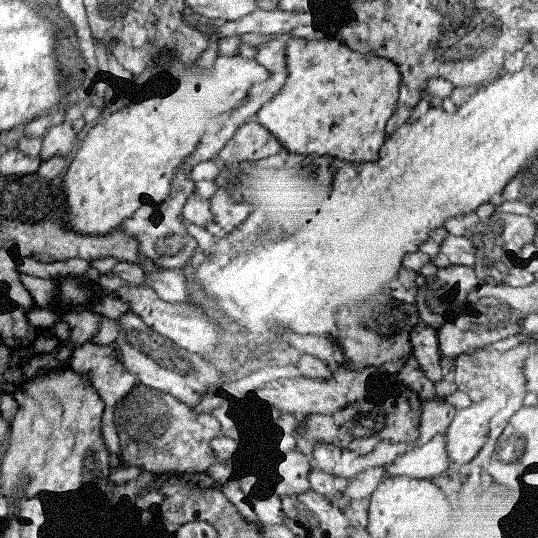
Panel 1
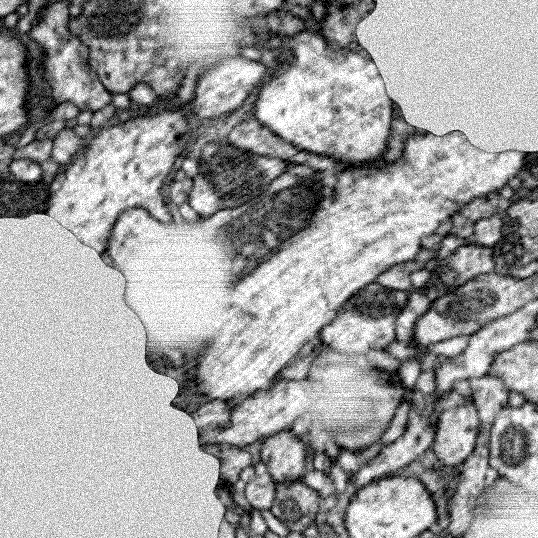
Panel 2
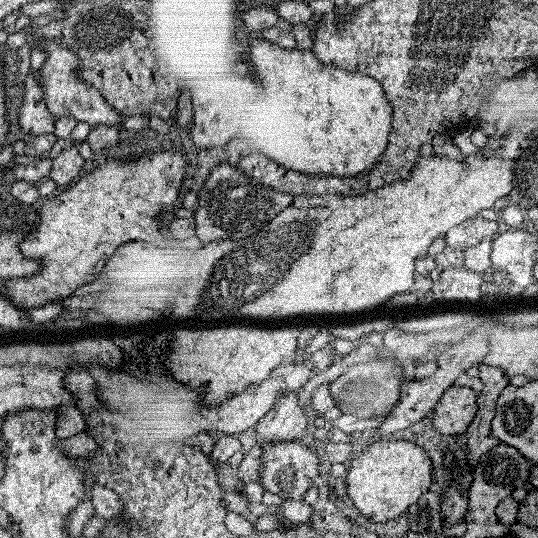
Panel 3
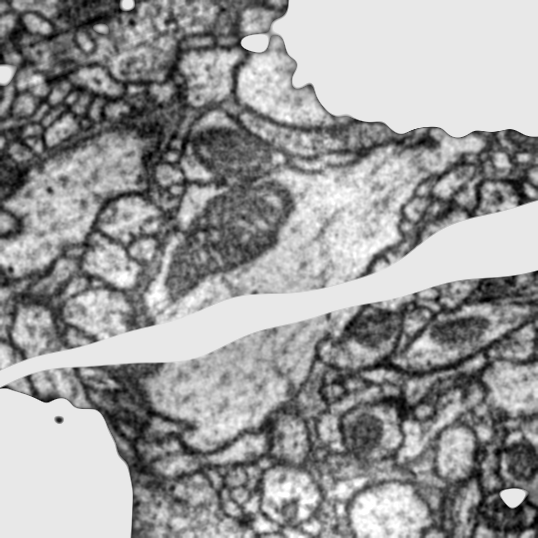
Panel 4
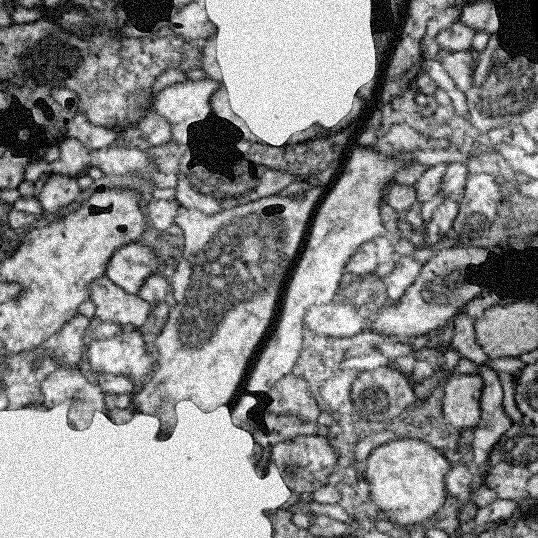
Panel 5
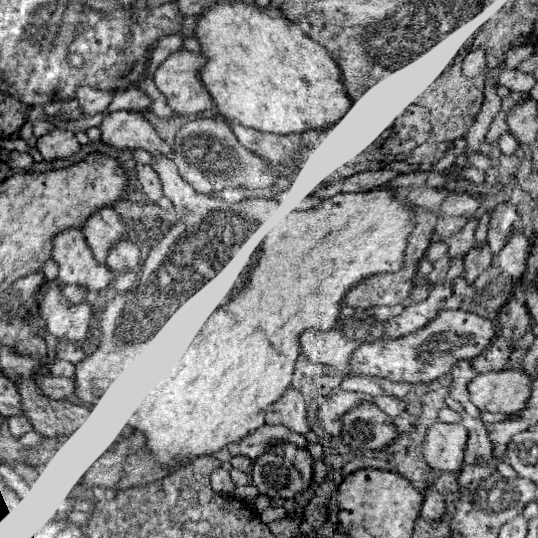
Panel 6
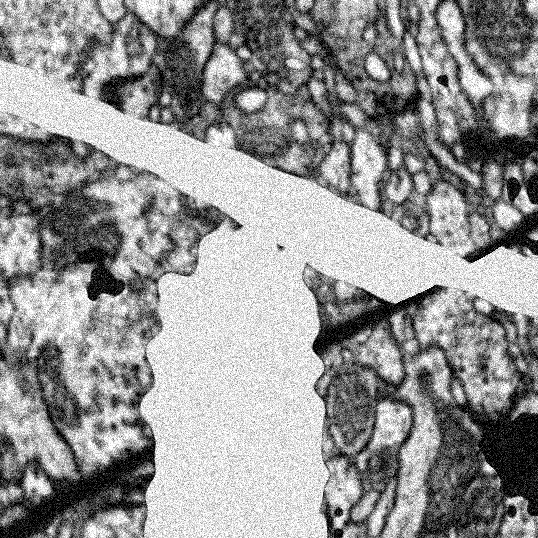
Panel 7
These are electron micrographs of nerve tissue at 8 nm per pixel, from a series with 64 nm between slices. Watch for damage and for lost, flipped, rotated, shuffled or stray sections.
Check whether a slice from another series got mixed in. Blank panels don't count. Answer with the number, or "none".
7

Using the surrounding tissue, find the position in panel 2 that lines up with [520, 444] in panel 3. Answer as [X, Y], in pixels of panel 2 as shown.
[515, 477]

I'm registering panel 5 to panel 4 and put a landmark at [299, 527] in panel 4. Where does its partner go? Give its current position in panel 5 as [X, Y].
[324, 497]

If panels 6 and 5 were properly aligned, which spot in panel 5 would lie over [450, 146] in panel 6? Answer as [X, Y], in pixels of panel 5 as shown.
[391, 113]

